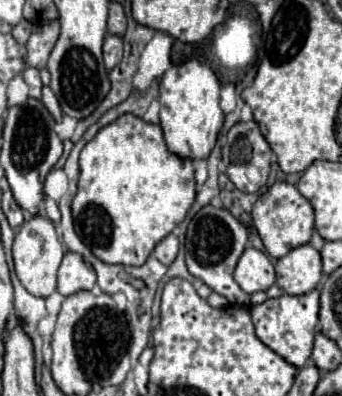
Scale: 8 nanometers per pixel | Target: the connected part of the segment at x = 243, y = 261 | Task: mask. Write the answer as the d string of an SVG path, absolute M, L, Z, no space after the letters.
M248 245L238 259L234 279L248 295L252 295L256 291L266 291L276 281L276 273L272 261L262 251Z

